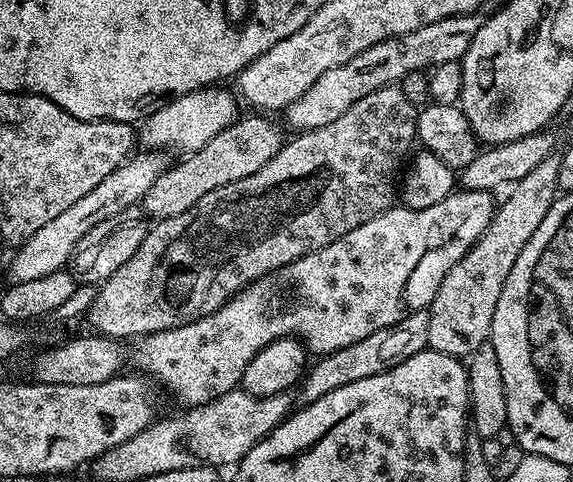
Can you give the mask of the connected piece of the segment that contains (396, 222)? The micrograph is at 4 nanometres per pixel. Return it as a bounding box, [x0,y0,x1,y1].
[136,189,498,407]

